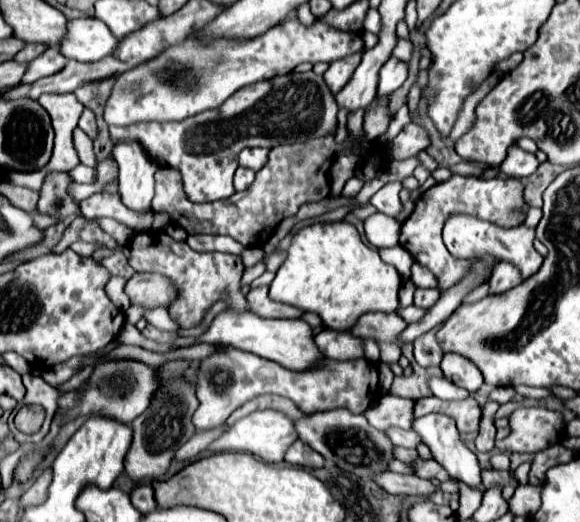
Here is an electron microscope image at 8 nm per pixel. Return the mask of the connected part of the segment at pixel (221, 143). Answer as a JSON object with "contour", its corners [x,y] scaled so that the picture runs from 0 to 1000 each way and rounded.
{"contour":[[[500,138],[493,146],[476,146],[469,153],[421,165],[407,180],[400,180],[379,207],[355,211],[314,234],[238,234],[228,241],[210,241],[210,245],[193,241],[190,257],[197,268],[224,264],[224,268],[241,272],[245,284],[272,318],[303,322],[314,333],[317,364],[331,387],[369,387],[369,383],[386,383],[403,372],[400,337],[410,322],[410,295],[421,284],[438,284],[438,280],[472,284],[483,276],[510,276],[510,272],[528,272],[534,264],[562,261],[566,253],[579,245],[579,215],[583,215],[583,199],[555,146],[541,138],[524,138],[524,142]]]}

